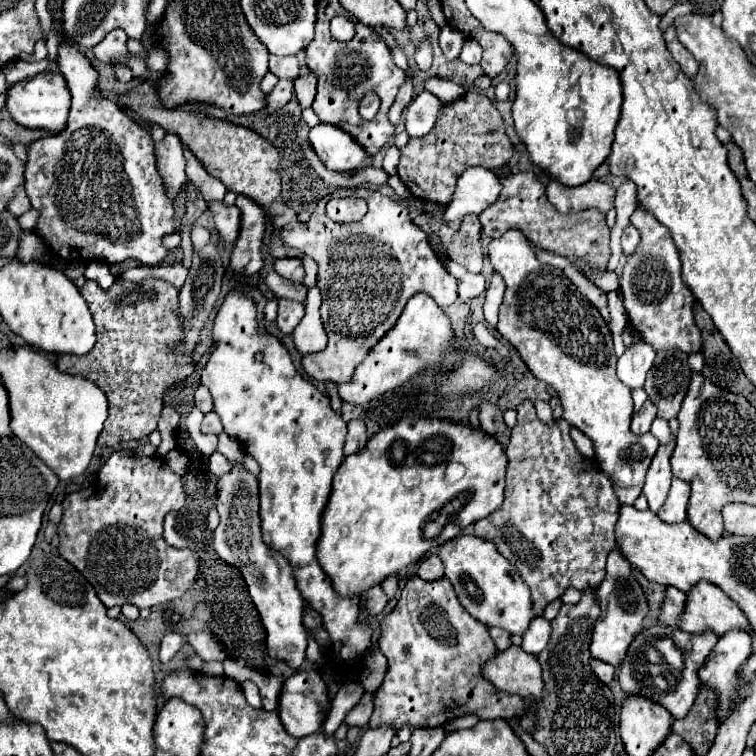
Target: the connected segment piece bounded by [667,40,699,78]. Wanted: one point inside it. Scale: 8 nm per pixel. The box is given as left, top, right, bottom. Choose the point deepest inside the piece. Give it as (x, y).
(688, 64)

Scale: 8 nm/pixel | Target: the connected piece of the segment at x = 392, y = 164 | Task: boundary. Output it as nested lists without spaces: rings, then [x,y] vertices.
[[[393,144],[393,146],[390,146],[386,150],[383,160],[383,168],[385,168],[387,172],[395,172],[395,168],[397,168],[397,162],[399,162],[399,148]]]

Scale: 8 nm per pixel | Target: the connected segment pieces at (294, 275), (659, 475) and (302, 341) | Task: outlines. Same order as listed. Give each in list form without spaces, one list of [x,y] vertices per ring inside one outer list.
[[[281,258],[273,262],[275,272],[291,282],[303,282],[303,264],[299,258]]]
[[[671,420],[669,428],[671,428],[673,440],[669,444],[659,446],[659,450],[657,450],[657,454],[655,454],[651,466],[649,466],[649,472],[647,472],[647,478],[645,478],[645,486],[643,486],[643,494],[649,500],[649,510],[651,512],[657,512],[663,506],[663,500],[667,498],[667,492],[669,492],[669,486],[671,486],[671,478],[673,478],[671,476],[669,458],[671,458],[671,452],[675,448],[675,436],[677,436],[679,422]]]
[[[313,286],[307,292],[305,316],[293,332],[293,342],[295,342],[295,348],[299,350],[301,356],[321,352],[327,344],[327,334],[325,334],[323,322],[319,318],[319,306],[321,306],[321,292]]]

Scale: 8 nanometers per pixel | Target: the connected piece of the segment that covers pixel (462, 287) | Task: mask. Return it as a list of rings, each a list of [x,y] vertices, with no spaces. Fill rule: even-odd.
[[[447,262],[445,268],[451,276],[457,278],[457,284],[459,284],[457,294],[461,300],[471,300],[485,292],[485,278],[481,274],[471,274],[467,268],[463,268],[455,262]]]

